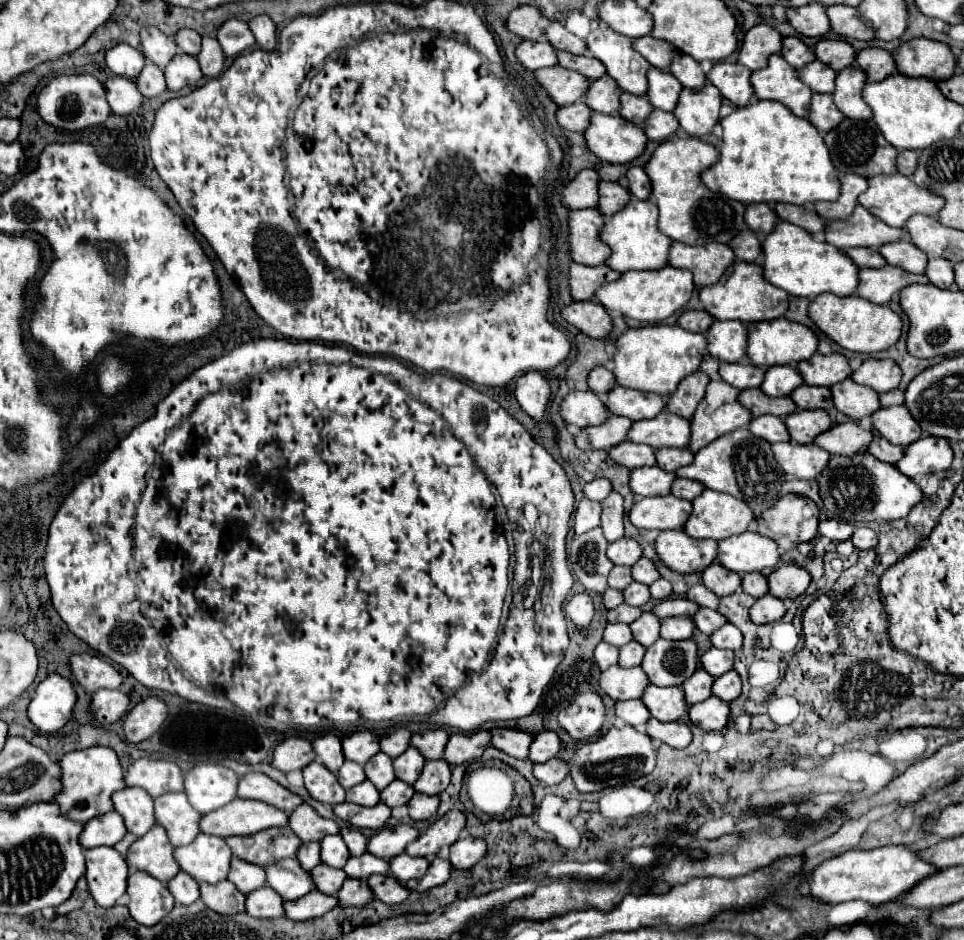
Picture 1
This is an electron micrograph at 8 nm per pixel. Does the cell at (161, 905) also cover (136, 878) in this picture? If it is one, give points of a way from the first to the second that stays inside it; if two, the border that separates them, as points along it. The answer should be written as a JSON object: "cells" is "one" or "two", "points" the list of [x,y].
{"cells":"one","points":[[151,905]]}

